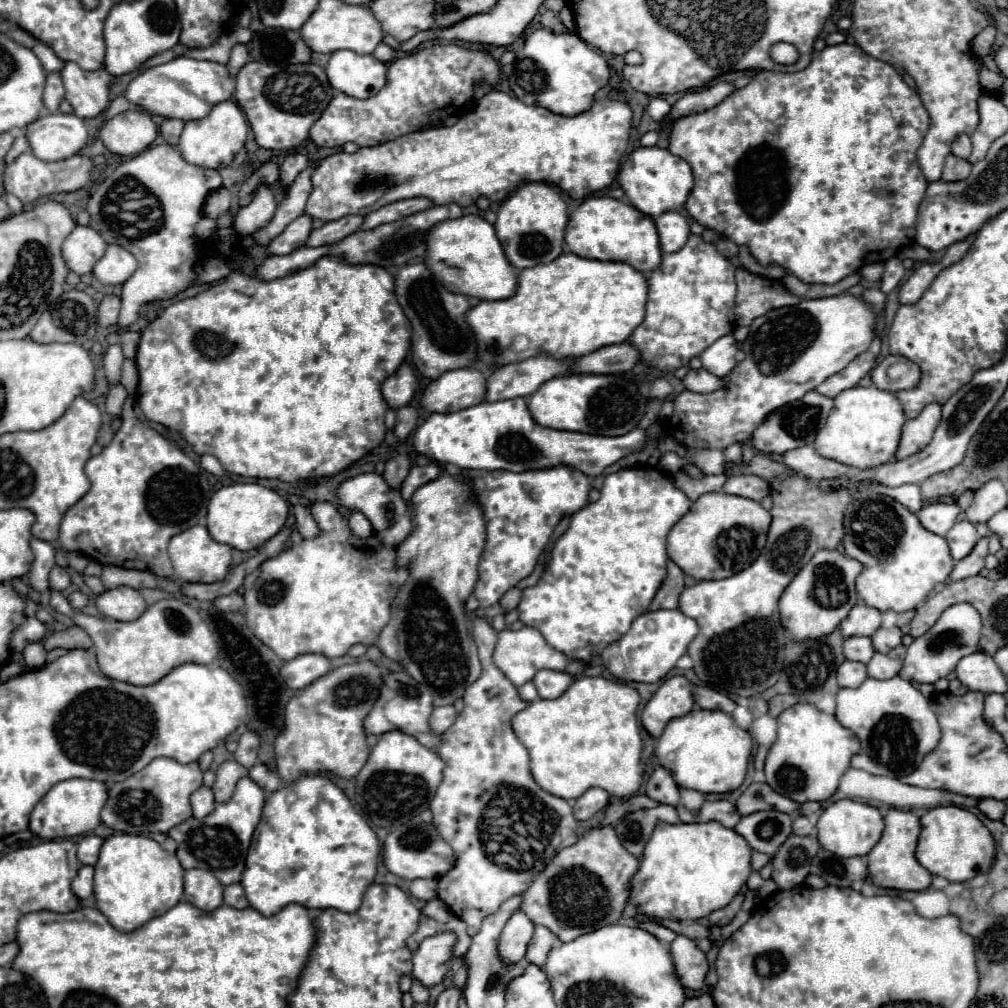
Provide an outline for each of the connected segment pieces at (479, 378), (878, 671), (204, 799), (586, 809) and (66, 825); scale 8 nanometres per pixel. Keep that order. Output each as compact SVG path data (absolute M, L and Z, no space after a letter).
M459 368L433 380L423 392L421 406L431 412L459 412L485 400L485 374L477 368Z
M903 644L893 648L887 654L875 652L875 656L867 664L869 676L877 678L877 680L889 680L889 678L897 676L899 670L901 670L901 664L903 664L903 656L905 656L905 646Z
M201 786L199 790L195 790L191 794L191 806L193 806L193 816L199 820L203 820L203 816L211 814L215 808L215 798L213 798L211 788Z
M589 788L583 796L577 798L577 802L573 806L573 814L575 814L577 820L589 820L591 816L595 816L607 804L609 804L609 794L605 790Z
M71 778L55 784L43 800L35 806L29 820L29 830L43 840L55 838L71 838L81 836L99 826L99 812L107 802L107 786L99 780L85 780L85 778Z

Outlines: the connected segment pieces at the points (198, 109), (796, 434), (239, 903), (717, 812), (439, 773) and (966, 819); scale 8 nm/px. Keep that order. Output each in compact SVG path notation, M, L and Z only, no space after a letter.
M179 56L169 60L167 64L149 68L133 78L125 90L125 98L147 110L149 114L157 114L163 118L179 118L179 120L199 120L211 112L211 108L219 102L231 100L235 92L235 78L229 74L227 66L209 62L209 60L193 60L187 56Z
M811 390L807 392L801 400L795 400L791 404L785 404L777 410L773 410L751 434L749 444L755 446L755 450L759 452L771 452L771 454L785 454L793 448L811 444L815 440L815 434L819 432L819 428L823 428L829 412L833 408L833 400L827 396L819 396L819 392Z
M241 884L225 886L225 904L227 906L233 906L233 908L247 908L249 906L247 896L245 896L245 890L243 890Z
M717 800L717 802L705 802L701 806L701 810L697 812L697 822L709 822L715 820L719 824L723 824L725 828L735 828L735 824L739 822L739 814L735 812L735 804L727 802L727 800Z
M391 730L381 734L379 742L369 754L367 764L361 768L355 780L355 800L359 804L361 814L373 826L395 828L415 814L421 814L429 808L431 796L435 796L435 788L439 780L443 780L443 760L439 756L419 744L417 738Z
M937 806L921 816L921 836L917 846L917 860L931 874L949 882L967 882L979 872L987 872L995 856L995 840L987 826L969 810L957 806Z

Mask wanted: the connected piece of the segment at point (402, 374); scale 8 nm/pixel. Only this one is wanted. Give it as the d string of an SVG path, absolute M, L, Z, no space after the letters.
M403 362L399 370L383 382L383 398L391 408L399 408L413 400L415 388L417 388L415 370L407 362Z

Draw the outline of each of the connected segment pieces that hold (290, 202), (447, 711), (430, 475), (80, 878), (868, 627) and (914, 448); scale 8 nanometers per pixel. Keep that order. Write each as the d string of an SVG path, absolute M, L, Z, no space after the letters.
M311 170L299 174L299 180L295 180L295 184L289 188L287 196L277 206L277 212L275 212L275 218L271 220L271 224L267 224L267 228L259 228L257 232L253 232L257 244L261 244L261 246L269 244L275 236L279 236L279 232L283 232L283 228L291 220L301 216L305 212L309 194L311 194Z
M449 704L449 706L439 706L439 708L435 708L433 710L433 714L431 714L431 730L435 732L435 734L443 734L453 722L455 722L455 718L457 718L457 710L455 710L455 706L453 704Z
M415 464L415 466L409 470L409 476L407 476L405 482L403 482L403 488L401 488L403 498L405 498L405 500L411 500L413 492L415 492L419 486L435 480L439 474L441 474L441 468L435 466L435 464L427 464L427 466L417 466L417 464Z
M83 866L77 876L71 882L71 892L79 898L85 900L93 894L93 868L91 866Z
M857 604L855 608L851 608L849 616L839 624L845 638L847 636L871 636L879 626L881 626L881 612L865 604Z
M937 402L927 404L917 418L907 420L901 432L901 442L895 458L903 460L903 456L911 456L919 452L919 448L925 448L931 442L931 436L939 420L941 420L941 404Z

